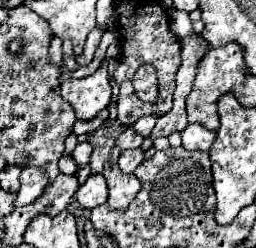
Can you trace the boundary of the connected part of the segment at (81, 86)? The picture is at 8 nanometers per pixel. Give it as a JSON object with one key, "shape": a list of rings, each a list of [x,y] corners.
{"shape":[[[112,43],[106,52],[99,70],[87,78],[67,78],[59,76],[61,96],[73,106],[77,118],[91,120],[97,112],[101,112],[111,102],[111,84],[107,76],[108,61],[121,54],[118,43]]]}

